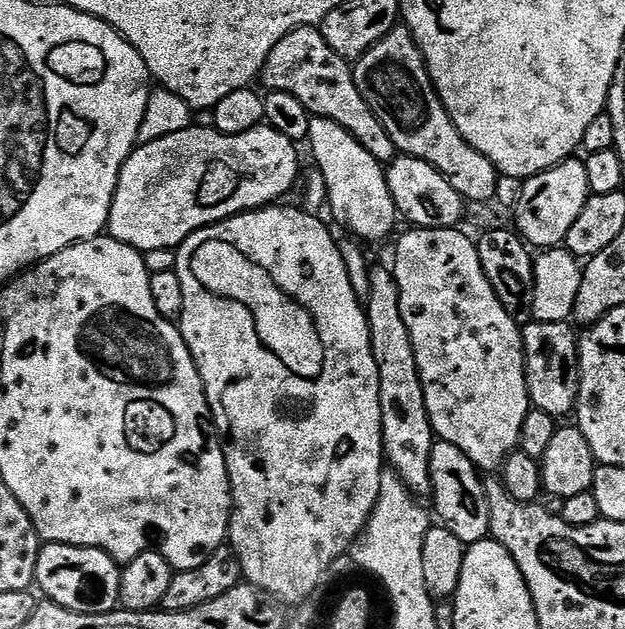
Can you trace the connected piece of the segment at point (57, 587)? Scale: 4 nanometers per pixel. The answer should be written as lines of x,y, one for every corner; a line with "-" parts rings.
47,542
37,557
36,589
41,589
48,601
71,608
71,612
111,612
118,609
120,579
119,563
99,548

